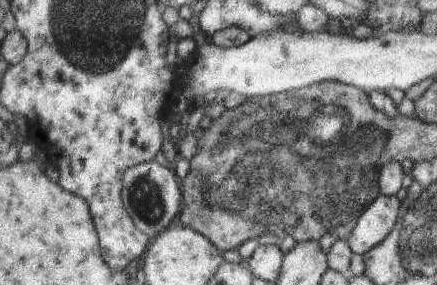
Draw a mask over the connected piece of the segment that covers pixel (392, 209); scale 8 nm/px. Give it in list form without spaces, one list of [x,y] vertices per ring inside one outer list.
[[[379,196],[359,215],[358,222],[350,231],[347,243],[353,253],[364,255],[376,245],[382,244],[392,232],[401,202],[396,196]]]

